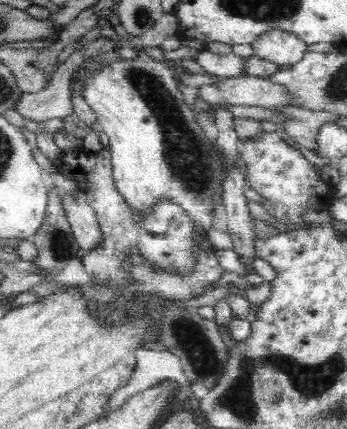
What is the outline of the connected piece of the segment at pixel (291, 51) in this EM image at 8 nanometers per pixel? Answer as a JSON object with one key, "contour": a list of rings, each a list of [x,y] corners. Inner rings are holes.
{"contour":[[[273,30],[257,36],[251,44],[254,56],[277,65],[293,65],[308,52],[308,44],[291,32]]]}

